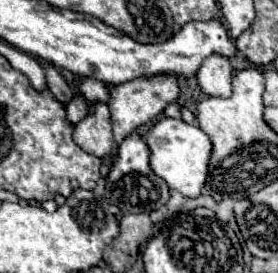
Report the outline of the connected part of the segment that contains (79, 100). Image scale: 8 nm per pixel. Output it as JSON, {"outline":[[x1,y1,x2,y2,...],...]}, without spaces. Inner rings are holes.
{"outline":[[76,96,68,106,66,106,66,122,70,122,72,126,78,124,86,114,88,114,88,102,82,96]]}

